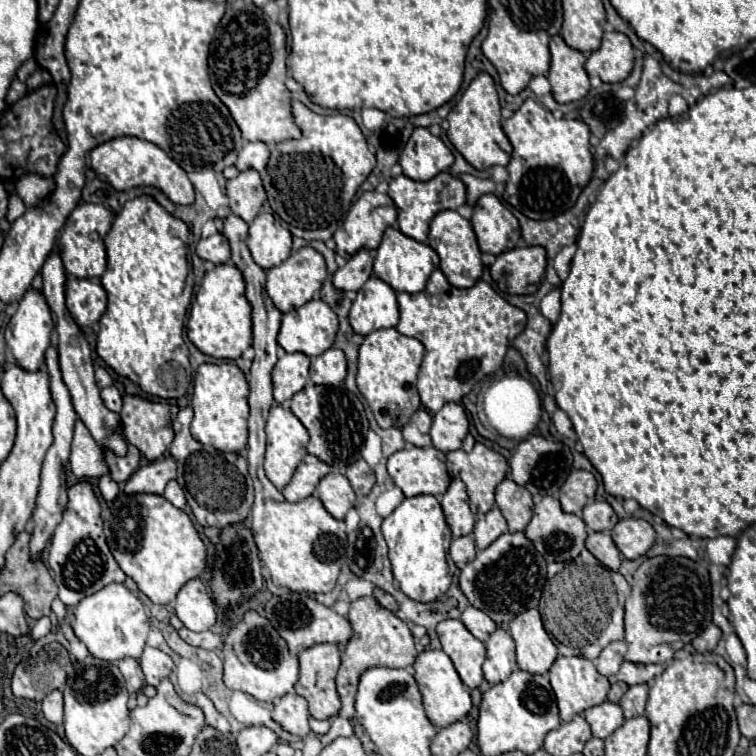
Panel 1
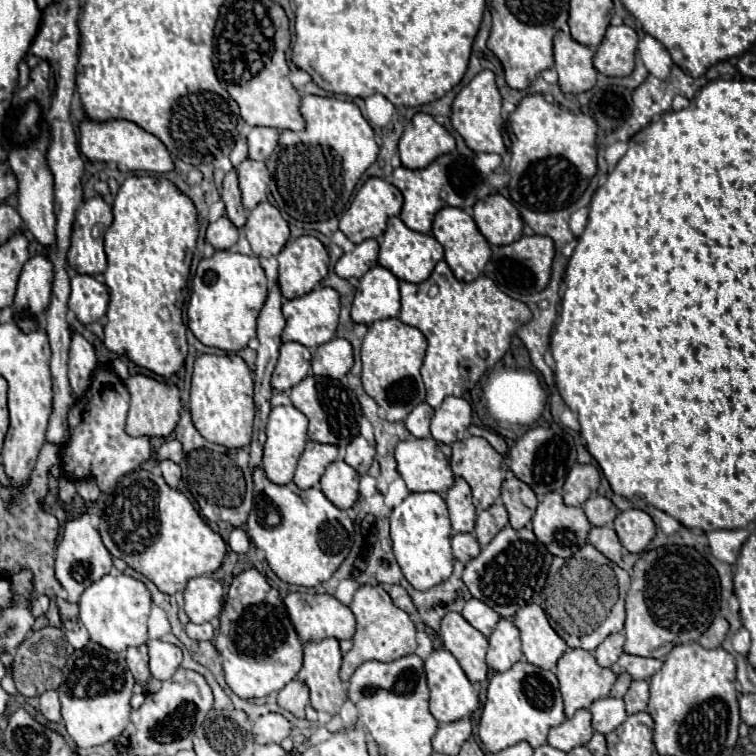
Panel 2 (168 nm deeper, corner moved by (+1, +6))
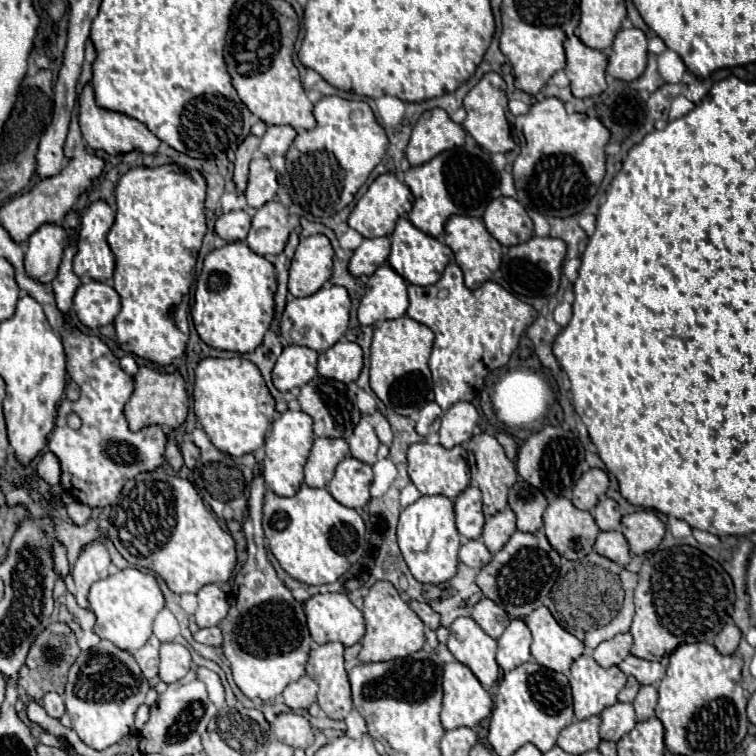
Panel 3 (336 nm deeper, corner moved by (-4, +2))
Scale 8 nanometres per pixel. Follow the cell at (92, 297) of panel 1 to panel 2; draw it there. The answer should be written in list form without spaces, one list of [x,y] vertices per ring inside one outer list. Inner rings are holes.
[[[77,273],[71,277],[69,309],[83,325],[101,319],[107,311],[107,303],[109,303],[109,291],[105,283],[99,283],[91,275]]]

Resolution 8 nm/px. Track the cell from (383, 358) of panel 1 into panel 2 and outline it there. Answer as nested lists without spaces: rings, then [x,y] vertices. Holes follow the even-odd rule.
[[[397,317],[381,319],[369,325],[361,345],[361,383],[365,393],[381,407],[387,421],[403,421],[415,405],[425,401],[425,387],[419,373],[425,349],[427,341],[423,333],[415,327],[401,323]]]

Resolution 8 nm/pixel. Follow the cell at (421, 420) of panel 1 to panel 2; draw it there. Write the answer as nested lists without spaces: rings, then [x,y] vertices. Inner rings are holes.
[[[419,403],[405,419],[405,427],[413,437],[431,437],[429,433],[431,417],[433,417],[433,407],[429,407],[427,403]]]

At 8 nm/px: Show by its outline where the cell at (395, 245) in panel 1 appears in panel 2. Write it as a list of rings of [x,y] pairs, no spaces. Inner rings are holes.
[[[391,217],[387,221],[387,231],[383,233],[383,239],[381,239],[377,263],[389,269],[397,279],[407,283],[421,283],[431,275],[433,267],[441,259],[443,259],[443,247],[439,245],[437,239],[433,239],[431,235],[411,231],[409,227],[405,227],[405,223],[399,217]]]

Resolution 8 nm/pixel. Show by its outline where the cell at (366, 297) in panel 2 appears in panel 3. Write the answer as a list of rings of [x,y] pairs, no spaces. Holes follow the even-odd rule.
[[[380,265],[368,279],[366,293],[358,307],[358,321],[362,325],[376,325],[380,321],[404,317],[406,309],[406,281],[390,265]]]

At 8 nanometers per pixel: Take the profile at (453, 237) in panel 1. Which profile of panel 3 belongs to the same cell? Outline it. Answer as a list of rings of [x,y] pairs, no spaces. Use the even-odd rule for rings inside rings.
[[[466,215],[450,217],[450,221],[446,223],[446,229],[444,229],[444,243],[454,251],[456,263],[464,271],[464,281],[466,281],[468,289],[478,289],[500,267],[502,245],[488,233],[488,229],[484,227],[482,219],[466,217]]]

